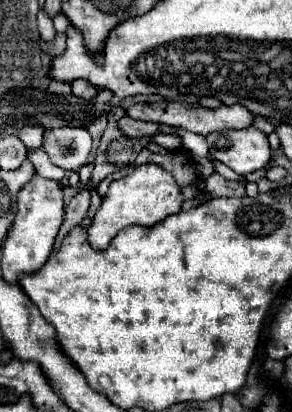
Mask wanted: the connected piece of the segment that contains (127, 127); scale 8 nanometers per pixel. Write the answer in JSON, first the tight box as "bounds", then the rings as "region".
{"bounds":[119,116,159,136],"region":[[[123,116],[119,120],[119,128],[127,134],[127,136],[155,136],[159,134],[159,124],[153,124],[153,122],[141,122],[141,120],[133,120],[129,116]]]}

